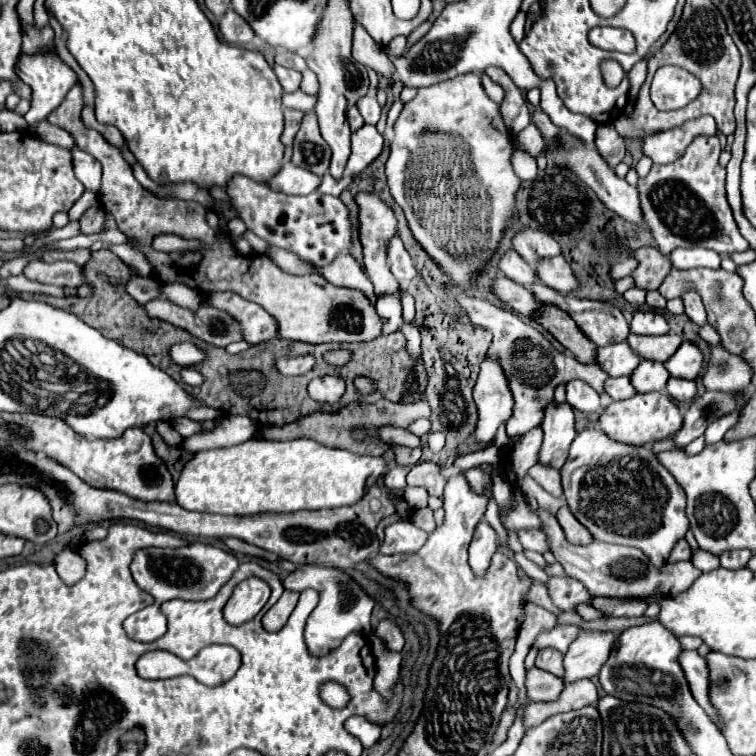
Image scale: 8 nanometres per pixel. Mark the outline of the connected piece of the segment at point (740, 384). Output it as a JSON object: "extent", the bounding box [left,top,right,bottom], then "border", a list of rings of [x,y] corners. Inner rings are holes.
{"extent":[703,346,753,392],"border":[[[723,346],[711,348],[711,360],[703,374],[703,384],[707,390],[729,390],[729,392],[743,392],[747,390],[751,382],[753,372],[749,372],[749,366],[725,352]]]}

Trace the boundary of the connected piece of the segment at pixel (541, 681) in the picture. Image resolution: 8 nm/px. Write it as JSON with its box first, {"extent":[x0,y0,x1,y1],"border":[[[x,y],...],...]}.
{"extent":[525,668,565,702],"border":[[[531,668],[527,672],[525,688],[527,688],[527,696],[533,702],[553,702],[553,700],[557,700],[557,696],[565,688],[565,682],[545,670]]]}

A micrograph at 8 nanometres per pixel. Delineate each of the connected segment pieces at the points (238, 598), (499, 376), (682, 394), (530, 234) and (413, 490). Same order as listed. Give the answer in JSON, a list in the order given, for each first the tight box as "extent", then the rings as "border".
[{"extent":[223,578,271,626],"border":[[[261,578],[243,580],[241,584],[235,586],[231,598],[223,608],[225,620],[235,626],[253,620],[257,612],[267,604],[269,594],[271,594],[271,588]]]},{"extent":[473,358,513,444],"border":[[[485,358],[481,364],[481,374],[473,388],[473,398],[479,408],[479,422],[477,422],[477,440],[489,444],[495,436],[501,422],[509,420],[513,410],[513,394],[501,364],[493,358]]]},{"extent":[665,378,697,402],"border":[[[669,378],[669,384],[665,388],[669,396],[673,396],[679,402],[689,402],[697,396],[697,384],[695,380],[683,380],[683,378]]]},{"extent":[513,228,561,266],"border":[[[525,228],[515,236],[513,248],[519,252],[519,256],[525,262],[533,266],[543,258],[553,258],[561,254],[561,246],[553,236],[541,230],[531,230],[531,228]]]},{"extent":[403,487,428,510],"border":[[[409,487],[404,489],[403,498],[411,509],[417,510],[427,507],[428,492],[423,487]]]}]

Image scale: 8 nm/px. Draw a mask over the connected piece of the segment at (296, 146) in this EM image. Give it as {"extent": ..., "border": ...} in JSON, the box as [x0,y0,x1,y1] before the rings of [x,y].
{"extent":[291,110,331,176],"border":[[[313,110],[305,112],[301,128],[293,140],[291,162],[317,176],[323,176],[329,170],[329,160],[331,160],[331,148],[319,132],[317,116]]]}

